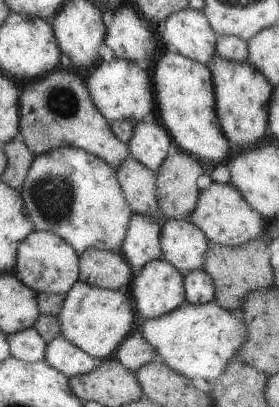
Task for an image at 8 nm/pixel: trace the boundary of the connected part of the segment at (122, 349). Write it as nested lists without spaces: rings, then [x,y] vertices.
[[[134,328],[131,333],[122,340],[122,344],[116,349],[117,361],[131,370],[133,373],[140,370],[144,364],[157,360],[156,350],[148,344],[140,331]]]

